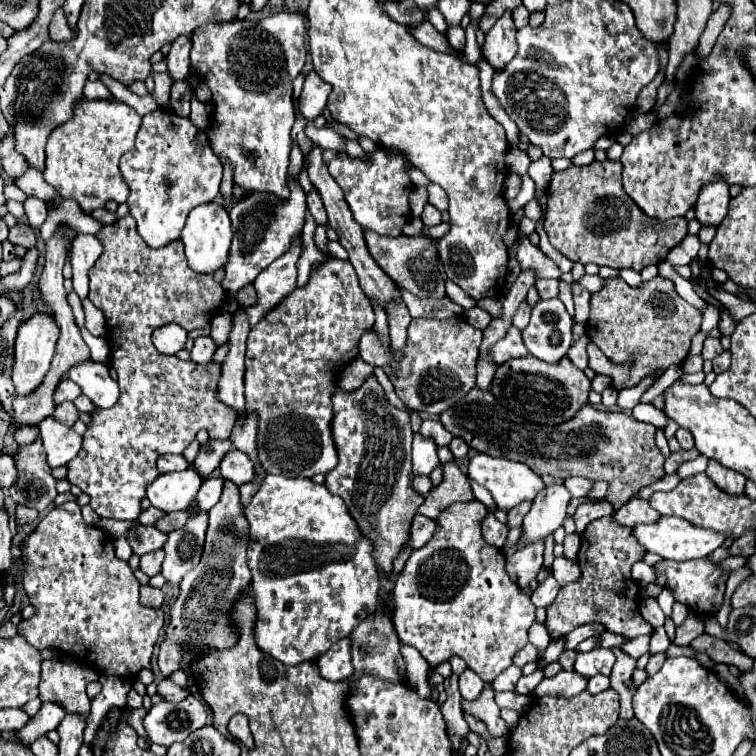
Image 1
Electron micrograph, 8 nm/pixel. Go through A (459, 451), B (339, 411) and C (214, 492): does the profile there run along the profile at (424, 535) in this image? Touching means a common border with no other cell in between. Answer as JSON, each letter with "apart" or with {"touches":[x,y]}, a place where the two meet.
{"A":"apart","B":{"touches":[410,528]},"C":"apart"}

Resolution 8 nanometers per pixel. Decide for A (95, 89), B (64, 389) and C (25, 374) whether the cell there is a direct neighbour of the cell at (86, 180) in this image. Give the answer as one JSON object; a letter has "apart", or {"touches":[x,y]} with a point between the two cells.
{"A":{"touches":[97,99]},"B":"apart","C":"apart"}

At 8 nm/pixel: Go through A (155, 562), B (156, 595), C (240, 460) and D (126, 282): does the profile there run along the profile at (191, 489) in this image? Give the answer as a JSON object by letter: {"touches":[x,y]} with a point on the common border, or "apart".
{"A":"apart","B":"apart","C":"apart","D":{"touches":[149,484]}}

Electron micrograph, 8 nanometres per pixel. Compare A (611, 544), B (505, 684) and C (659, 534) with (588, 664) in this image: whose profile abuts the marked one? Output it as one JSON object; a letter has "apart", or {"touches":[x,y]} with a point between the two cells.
{"A":"apart","B":"apart","C":"apart"}

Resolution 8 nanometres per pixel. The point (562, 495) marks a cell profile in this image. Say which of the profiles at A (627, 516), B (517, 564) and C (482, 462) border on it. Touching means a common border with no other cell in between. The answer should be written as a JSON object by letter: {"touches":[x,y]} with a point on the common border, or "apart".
{"A":"apart","B":{"touches":[534,543]},"C":{"touches":[538,493]}}

